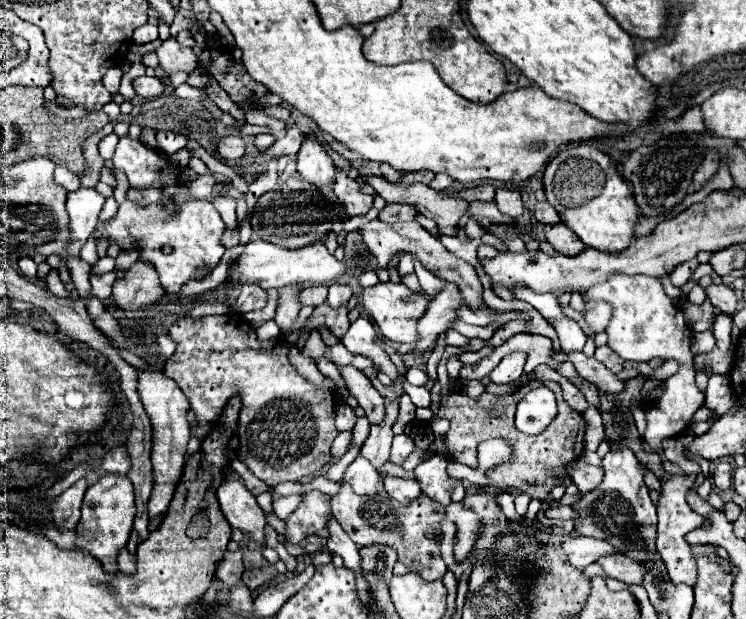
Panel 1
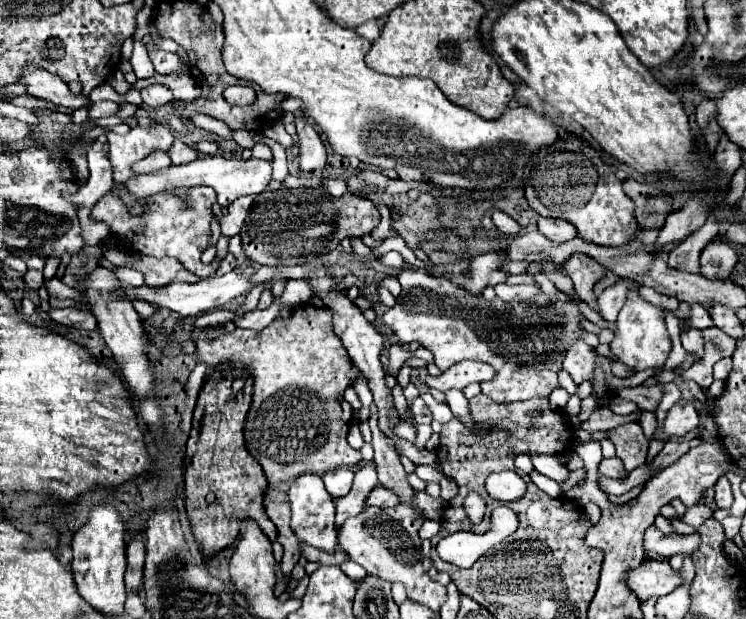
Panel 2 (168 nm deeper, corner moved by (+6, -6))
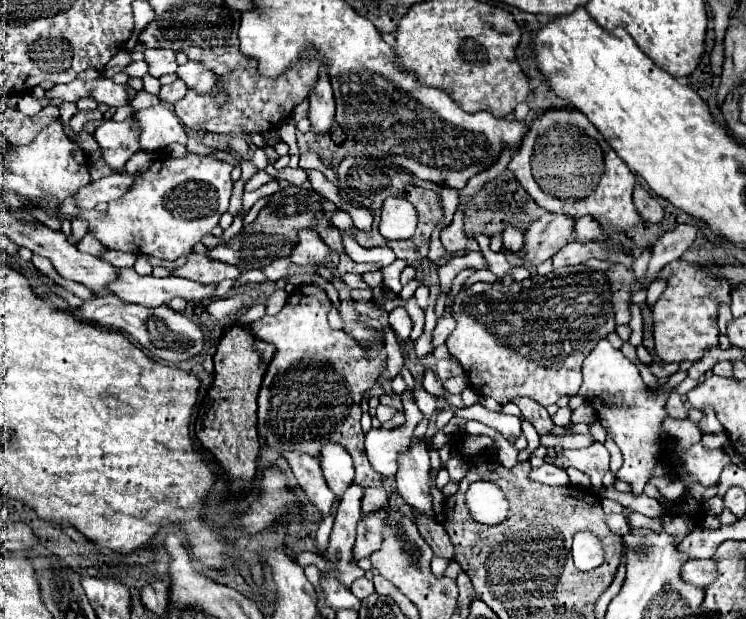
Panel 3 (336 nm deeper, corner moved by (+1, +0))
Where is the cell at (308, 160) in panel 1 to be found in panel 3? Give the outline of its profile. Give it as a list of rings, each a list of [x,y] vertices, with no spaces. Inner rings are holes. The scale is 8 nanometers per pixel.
[[[328,74],[318,76],[318,82],[312,88],[308,100],[310,100],[310,116],[308,118],[312,122],[314,132],[318,132],[318,134],[328,132],[334,122],[334,108],[336,108]]]

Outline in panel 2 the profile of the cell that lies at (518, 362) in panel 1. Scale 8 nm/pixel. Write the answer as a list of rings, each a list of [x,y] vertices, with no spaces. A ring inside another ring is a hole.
[[[459,362],[455,366],[451,366],[449,370],[445,370],[439,378],[433,378],[433,376],[427,376],[425,384],[429,388],[437,388],[441,392],[449,390],[449,388],[459,388],[463,390],[467,384],[471,382],[487,382],[495,378],[495,370],[489,368],[487,364],[481,364],[481,362]]]

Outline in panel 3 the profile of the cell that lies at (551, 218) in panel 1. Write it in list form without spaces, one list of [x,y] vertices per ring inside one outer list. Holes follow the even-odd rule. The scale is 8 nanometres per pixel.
[[[584,216],[584,218],[578,218],[576,220],[576,230],[574,234],[578,238],[588,238],[588,240],[604,240],[604,230],[600,228],[600,224],[596,224],[596,220]]]

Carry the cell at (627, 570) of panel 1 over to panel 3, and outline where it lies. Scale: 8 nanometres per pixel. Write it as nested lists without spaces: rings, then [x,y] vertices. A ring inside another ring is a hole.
[[[688,560],[682,568],[682,578],[694,586],[708,586],[716,580],[716,562],[710,560]]]

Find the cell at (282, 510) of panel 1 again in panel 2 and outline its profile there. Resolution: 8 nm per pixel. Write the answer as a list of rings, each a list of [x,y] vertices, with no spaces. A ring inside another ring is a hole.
[[[303,474],[295,478],[289,488],[289,502],[291,502],[291,530],[295,532],[295,536],[319,550],[335,552],[337,550],[335,504],[323,486],[323,480],[315,474]]]

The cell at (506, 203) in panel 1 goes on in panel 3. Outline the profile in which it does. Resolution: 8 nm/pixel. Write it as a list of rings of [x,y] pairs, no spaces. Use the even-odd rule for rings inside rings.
[[[506,226],[504,232],[502,232],[502,238],[504,238],[504,248],[508,252],[512,252],[512,254],[518,254],[520,252],[520,248],[524,244],[524,234],[518,228]]]

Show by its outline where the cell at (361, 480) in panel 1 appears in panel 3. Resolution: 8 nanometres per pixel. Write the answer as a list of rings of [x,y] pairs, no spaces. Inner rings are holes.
[[[324,444],[324,448],[320,448],[320,466],[328,488],[336,496],[342,496],[354,480],[354,466],[348,452],[340,444]]]

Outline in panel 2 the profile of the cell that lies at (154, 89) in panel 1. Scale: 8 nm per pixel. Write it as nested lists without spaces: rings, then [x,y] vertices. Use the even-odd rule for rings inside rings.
[[[153,84],[153,86],[147,86],[147,88],[141,90],[141,98],[143,98],[143,104],[145,106],[159,108],[159,106],[171,102],[173,100],[173,94],[169,92],[169,88],[159,86],[159,84]]]

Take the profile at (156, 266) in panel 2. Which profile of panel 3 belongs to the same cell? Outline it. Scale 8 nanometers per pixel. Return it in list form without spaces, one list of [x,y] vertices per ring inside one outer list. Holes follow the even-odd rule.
[[[190,254],[188,262],[182,268],[176,268],[174,274],[200,282],[200,284],[216,284],[224,278],[236,280],[240,276],[240,270],[230,264],[222,264],[218,260],[202,256],[202,254]]]

